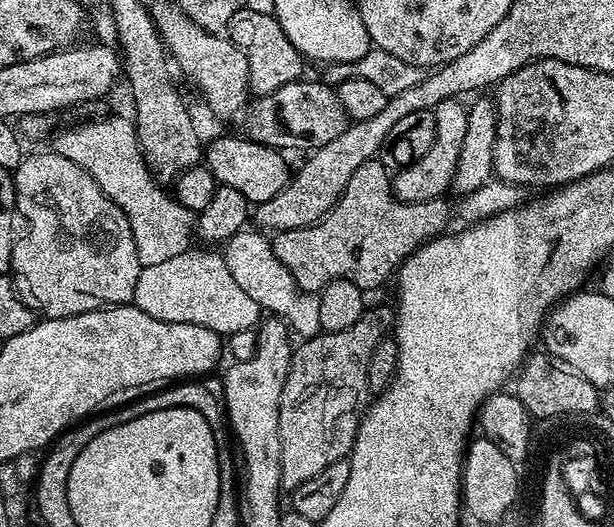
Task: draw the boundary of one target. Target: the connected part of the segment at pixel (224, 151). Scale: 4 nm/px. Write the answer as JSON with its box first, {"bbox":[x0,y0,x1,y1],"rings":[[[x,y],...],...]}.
{"bbox":[203,135,291,205],"rings":[[[225,135],[222,139],[215,140],[203,151],[204,162],[218,184],[231,189],[239,189],[239,193],[247,197],[250,205],[271,201],[271,197],[275,197],[275,193],[282,191],[285,184],[289,182],[291,171],[285,168],[285,159],[281,155],[284,154],[276,147],[256,143],[248,137],[236,139],[233,135]]]}

